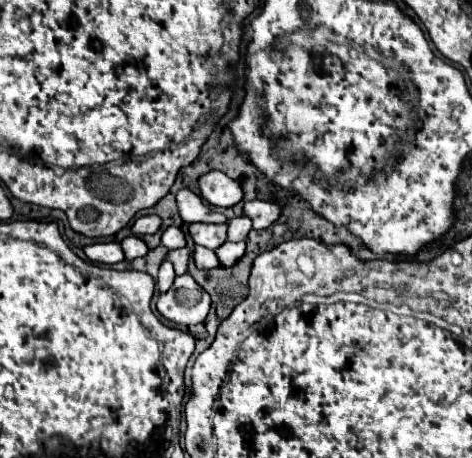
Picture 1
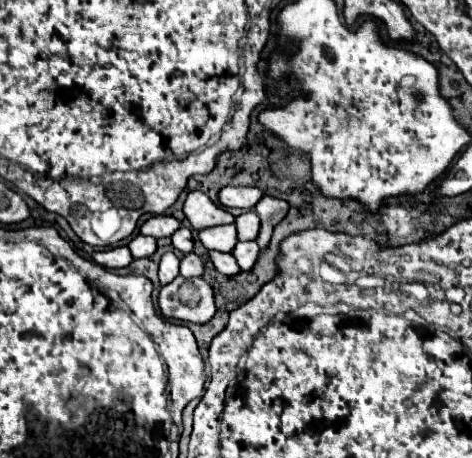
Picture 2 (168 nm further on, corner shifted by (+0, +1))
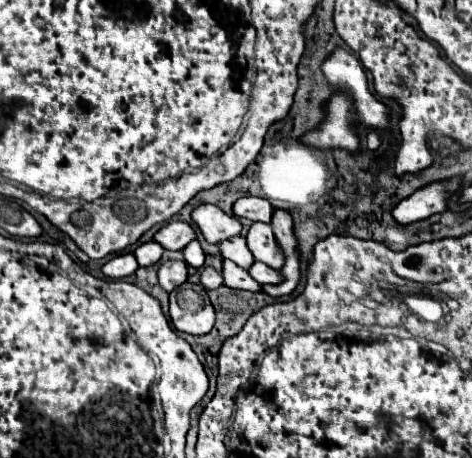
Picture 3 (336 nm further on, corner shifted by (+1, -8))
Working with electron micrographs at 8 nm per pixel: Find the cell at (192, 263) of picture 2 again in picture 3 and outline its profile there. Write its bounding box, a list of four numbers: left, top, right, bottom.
[200,267,222,289]

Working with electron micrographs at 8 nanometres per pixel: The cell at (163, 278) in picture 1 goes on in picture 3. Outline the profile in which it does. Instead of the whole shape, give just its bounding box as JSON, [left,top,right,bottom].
[158,261,188,293]

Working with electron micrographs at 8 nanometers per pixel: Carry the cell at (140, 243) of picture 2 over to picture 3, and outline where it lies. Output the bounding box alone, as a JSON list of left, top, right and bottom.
[134,241,164,267]

